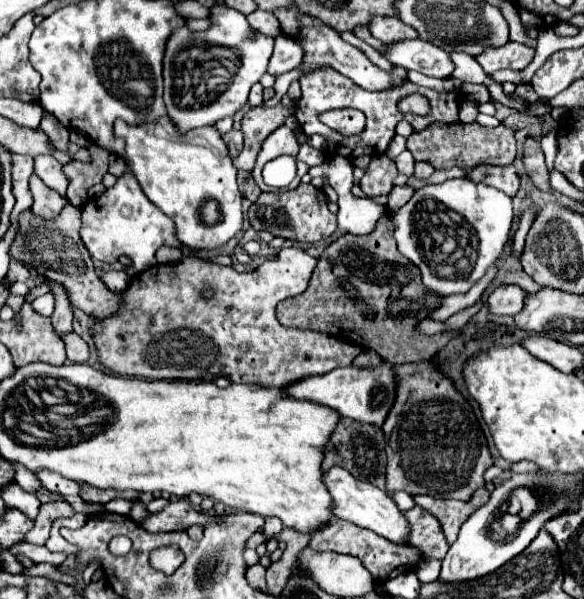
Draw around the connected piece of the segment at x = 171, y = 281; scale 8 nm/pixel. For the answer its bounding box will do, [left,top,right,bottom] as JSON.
[89,248,361,388]

